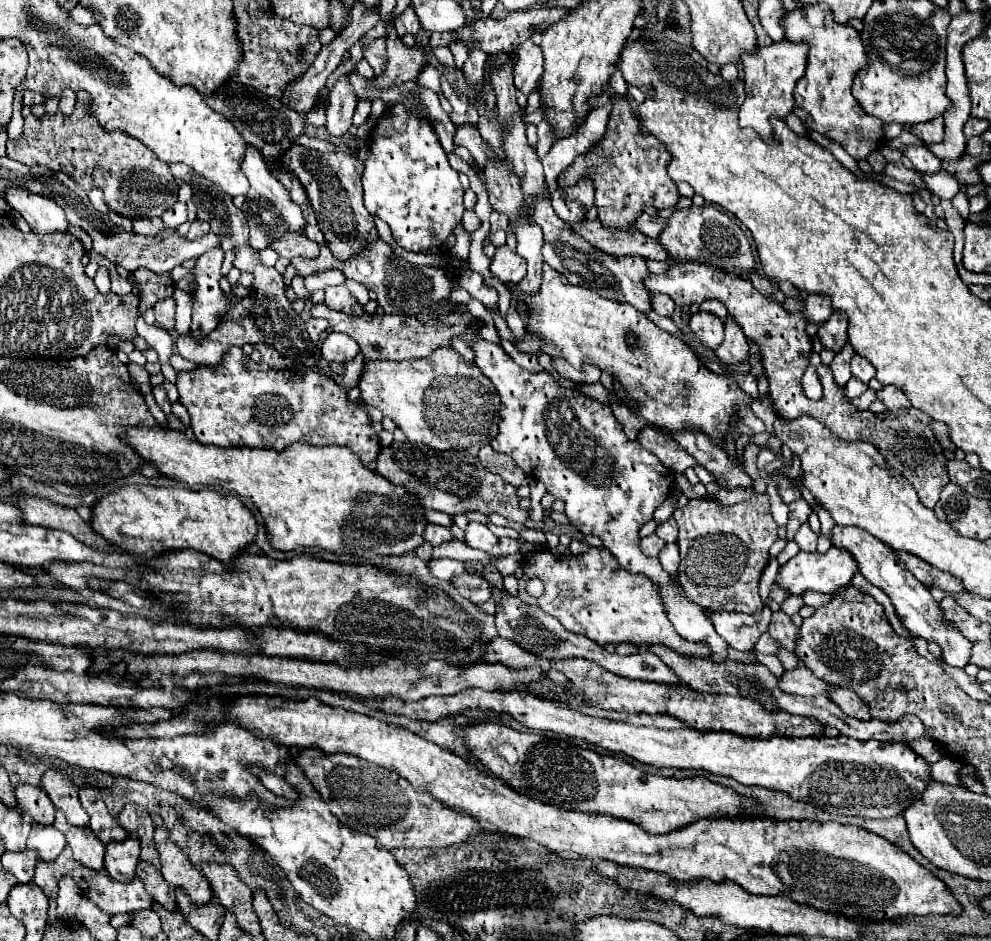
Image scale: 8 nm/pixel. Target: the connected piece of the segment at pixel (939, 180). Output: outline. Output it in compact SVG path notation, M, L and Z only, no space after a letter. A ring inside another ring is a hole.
M940 171L934 175L924 175L924 181L928 185L928 189L938 195L940 199L952 199L958 191L960 191L960 183L948 173L948 171Z

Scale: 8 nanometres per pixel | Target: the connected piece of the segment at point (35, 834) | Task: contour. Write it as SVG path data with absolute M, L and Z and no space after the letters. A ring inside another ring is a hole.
M34 825L32 833L28 837L28 849L38 851L40 859L44 859L44 861L54 861L60 855L60 851L64 849L64 845L66 845L64 835L54 827Z

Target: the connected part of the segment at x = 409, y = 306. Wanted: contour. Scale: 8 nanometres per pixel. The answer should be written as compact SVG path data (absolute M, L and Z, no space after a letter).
M382 239L376 241L378 247L374 247L372 251L364 251L362 255L354 257L348 263L342 263L338 259L332 257L330 249L326 245L322 245L318 259L304 259L304 257L292 257L290 263L294 265L296 273L300 277L306 277L310 273L316 271L324 271L324 269L340 269L344 271L344 275L348 279L354 279L362 285L368 285L372 289L376 289L378 293L378 305L384 309L384 313L394 313L394 315L420 315L424 313L434 301L440 299L448 299L450 291L454 289L454 277L450 277L444 269L438 267L416 267L410 265L408 261L396 257L390 249L388 243L384 243Z

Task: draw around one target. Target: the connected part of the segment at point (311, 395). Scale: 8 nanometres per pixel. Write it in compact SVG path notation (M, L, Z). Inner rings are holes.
M234 347L230 355L226 355L226 363L222 367L200 367L198 371L178 373L176 381L180 401L190 413L190 427L196 439L202 445L222 445L222 447L260 447L284 451L296 441L306 441L314 447L340 445L360 455L364 465L372 463L380 451L380 441L374 429L370 427L368 413L346 399L346 391L338 387L330 377L318 373L294 373L294 371L276 371L266 363L258 363L254 367L246 367L242 349Z

